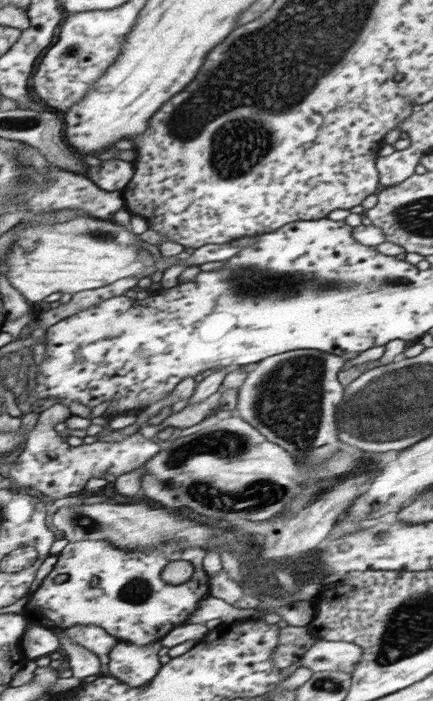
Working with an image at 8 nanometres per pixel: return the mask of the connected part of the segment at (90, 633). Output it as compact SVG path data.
M81 625L79 628L67 629L67 638L71 638L73 642L89 648L93 654L97 654L101 658L101 664L103 664L103 672L101 674L110 675L109 668L109 654L111 650L115 648L119 640L115 636L111 636L105 628L101 626L86 626Z

